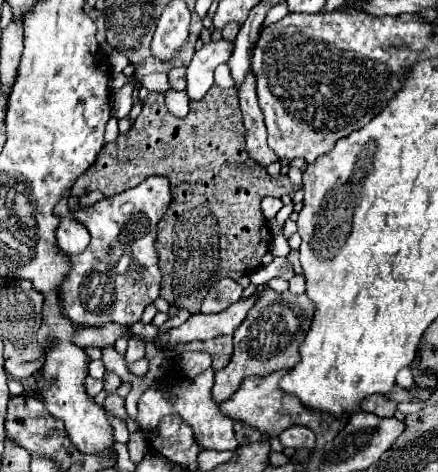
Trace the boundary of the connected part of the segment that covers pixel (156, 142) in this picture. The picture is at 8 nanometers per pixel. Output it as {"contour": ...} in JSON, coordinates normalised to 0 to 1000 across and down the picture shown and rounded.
{"contour":[[[479,184],[479,193],[466,201],[461,214],[434,214],[434,239],[420,252],[406,252],[384,239],[374,222],[374,197],[342,197],[301,273],[288,286],[274,286],[265,299],[237,307],[215,350],[192,371],[183,371],[174,392],[160,400],[160,417],[183,417],[210,400],[233,405],[237,417],[256,417],[265,409],[320,392],[320,383],[342,371],[384,375],[397,405],[393,434],[361,472],[356,532],[365,544],[365,574],[370,574],[365,629],[374,629],[402,655],[457,663],[457,646],[475,625],[484,600],[493,600],[507,587],[543,595],[553,583],[571,583],[580,570],[594,566],[598,544],[621,515],[607,460],[598,456],[594,443],[594,426],[603,417],[594,383],[662,383],[662,379],[653,371],[639,371],[630,379],[616,375],[607,354],[589,350],[566,333],[557,316],[557,261],[548,248],[543,193],[534,184],[525,189]]]}

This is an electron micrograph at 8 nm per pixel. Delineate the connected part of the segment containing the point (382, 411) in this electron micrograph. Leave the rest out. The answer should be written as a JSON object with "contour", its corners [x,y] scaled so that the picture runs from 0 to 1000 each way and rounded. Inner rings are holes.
{"contour":[[[849,837],[849,841],[836,841],[836,850],[826,850],[822,867],[826,871],[849,871],[868,883],[886,883],[886,879],[895,883],[904,875],[904,858],[909,858],[904,850],[877,841],[877,837]]]}

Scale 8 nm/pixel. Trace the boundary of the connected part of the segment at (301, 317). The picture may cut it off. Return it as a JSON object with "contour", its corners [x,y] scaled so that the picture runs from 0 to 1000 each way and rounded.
{"contour":[[[607,612],[571,655],[548,697],[539,697],[534,706],[534,748],[525,769],[511,782],[493,786],[484,850],[516,850],[548,820],[548,807],[557,799],[607,799],[612,790],[621,790],[616,782],[662,782],[662,769],[680,765],[680,727],[694,718],[708,693],[712,663],[717,646],[699,625],[667,625],[662,617],[630,621],[621,612]]]}

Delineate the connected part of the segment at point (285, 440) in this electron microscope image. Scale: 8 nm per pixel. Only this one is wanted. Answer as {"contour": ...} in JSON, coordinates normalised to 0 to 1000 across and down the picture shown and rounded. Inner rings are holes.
{"contour":[[[671,900],[671,905],[658,905],[653,913],[644,913],[635,922],[639,939],[648,947],[667,947],[667,951],[680,951],[680,947],[699,947],[699,951],[717,951],[717,934],[721,934],[721,922],[712,909],[694,905],[694,900]]]}

